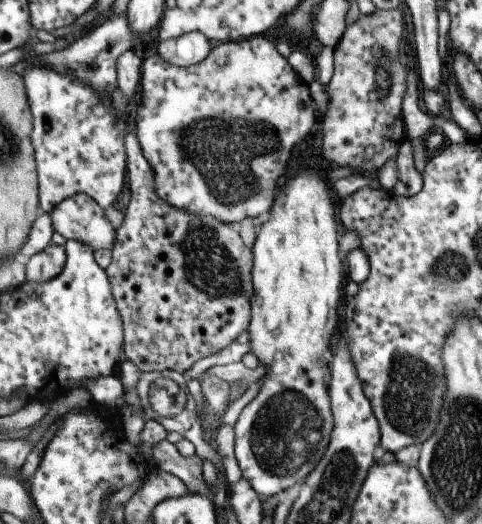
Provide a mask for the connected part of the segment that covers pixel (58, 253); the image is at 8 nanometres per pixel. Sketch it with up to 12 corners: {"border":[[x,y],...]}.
{"border":[[51,244],[26,264],[27,281],[57,278],[67,266],[66,245]]}

